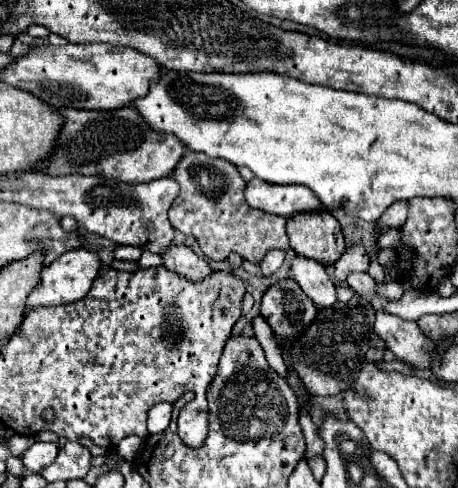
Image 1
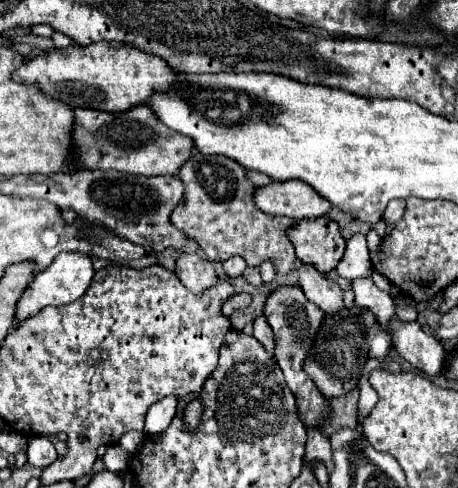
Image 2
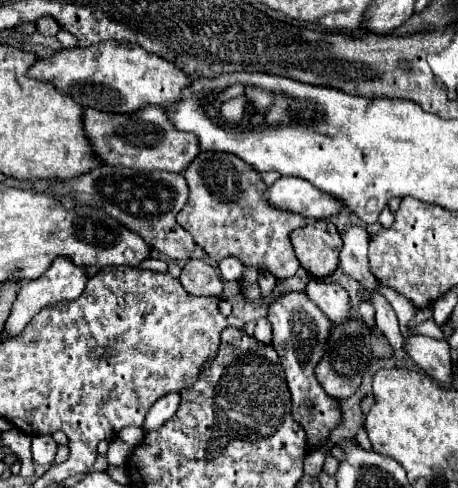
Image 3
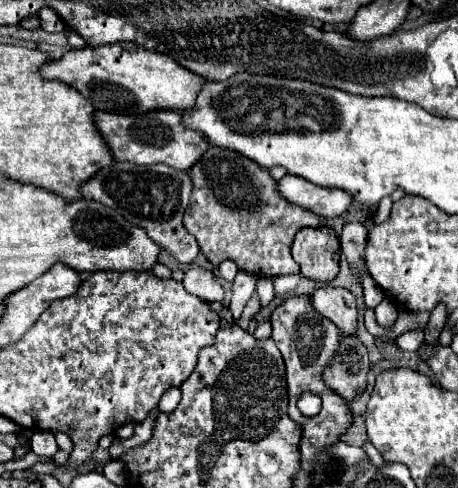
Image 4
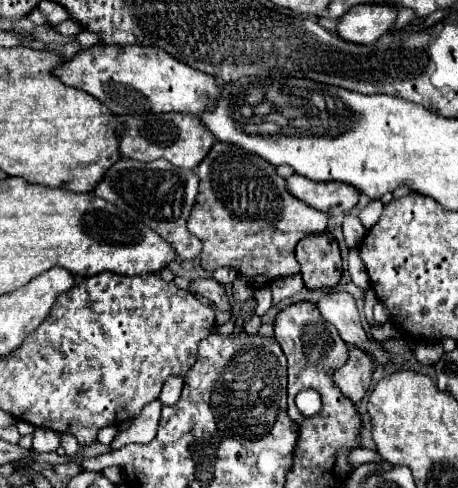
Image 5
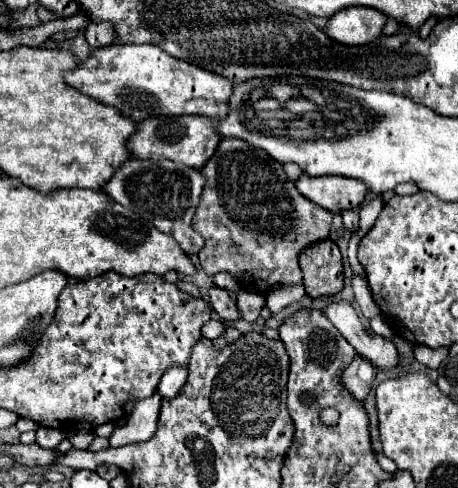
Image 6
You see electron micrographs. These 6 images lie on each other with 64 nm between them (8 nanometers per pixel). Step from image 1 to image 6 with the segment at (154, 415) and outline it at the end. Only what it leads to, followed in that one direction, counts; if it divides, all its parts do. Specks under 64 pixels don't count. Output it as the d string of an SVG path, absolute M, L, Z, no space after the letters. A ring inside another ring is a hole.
M178 364L170 366L158 384L158 394L166 400L172 400L182 390L182 386L186 384L186 376L188 376L186 366L178 366Z

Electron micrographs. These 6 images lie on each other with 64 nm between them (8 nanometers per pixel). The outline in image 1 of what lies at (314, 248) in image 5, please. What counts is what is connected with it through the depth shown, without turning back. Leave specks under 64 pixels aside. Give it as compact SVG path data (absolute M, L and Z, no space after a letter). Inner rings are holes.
M328 210L298 212L288 218L286 232L296 254L334 264L346 250L338 220Z

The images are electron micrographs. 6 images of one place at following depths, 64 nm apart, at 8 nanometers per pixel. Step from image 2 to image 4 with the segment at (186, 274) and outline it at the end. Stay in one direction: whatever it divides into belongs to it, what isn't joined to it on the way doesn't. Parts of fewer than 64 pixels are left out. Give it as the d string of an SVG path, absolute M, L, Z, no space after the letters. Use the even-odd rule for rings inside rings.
M198 264L190 266L190 270L184 274L182 284L184 284L186 292L190 292L206 302L222 302L222 298L224 298L224 288L222 288L220 280L214 276L214 272L204 270Z

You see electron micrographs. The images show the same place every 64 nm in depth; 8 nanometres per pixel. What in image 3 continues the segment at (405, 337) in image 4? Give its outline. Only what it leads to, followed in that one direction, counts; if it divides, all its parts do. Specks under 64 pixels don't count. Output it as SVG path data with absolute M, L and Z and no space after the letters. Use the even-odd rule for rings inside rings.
M360 284L358 288L358 298L362 302L370 302L374 304L374 310L376 310L376 326L382 330L382 334L388 338L388 342L392 344L392 348L400 350L402 348L402 334L400 334L400 328L398 328L398 320L396 320L396 314L390 306L390 302L384 298L384 294L380 294L378 290L370 292L364 284Z

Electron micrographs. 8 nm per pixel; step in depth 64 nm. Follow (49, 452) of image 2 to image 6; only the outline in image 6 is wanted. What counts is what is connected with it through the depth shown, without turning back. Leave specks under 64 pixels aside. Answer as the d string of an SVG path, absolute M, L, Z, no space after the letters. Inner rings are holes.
M40 426L40 428L36 430L36 444L40 444L40 448L54 450L62 440L64 440L64 434L62 434L60 430L46 428L46 426Z

